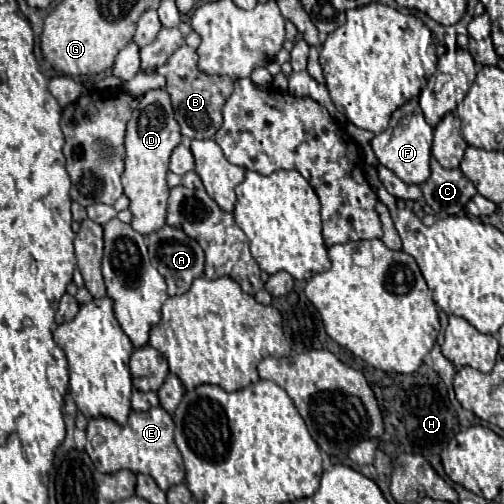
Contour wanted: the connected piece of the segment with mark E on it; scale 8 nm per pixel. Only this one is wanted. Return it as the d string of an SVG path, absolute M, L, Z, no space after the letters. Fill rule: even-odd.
M152 407L148 411L132 411L126 425L118 425L110 417L94 417L86 427L86 451L92 457L96 469L102 473L116 473L130 469L132 473L148 473L162 491L184 481L182 455L174 443L174 421L164 407Z

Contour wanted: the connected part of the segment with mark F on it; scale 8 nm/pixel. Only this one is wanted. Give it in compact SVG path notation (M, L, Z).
M410 99L402 107L398 107L392 113L388 129L382 131L380 135L376 135L370 141L370 145L372 145L374 153L376 153L376 159L382 165L386 165L390 171L394 171L396 177L400 177L404 183L420 185L430 177L432 127L424 121L418 99Z

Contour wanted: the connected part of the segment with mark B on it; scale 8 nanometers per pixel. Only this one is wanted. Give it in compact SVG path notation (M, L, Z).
M188 45L174 51L174 55L168 59L164 67L158 69L158 73L166 77L166 89L172 97L176 121L182 127L182 135L190 139L212 139L222 125L222 107L226 99L232 95L234 83L228 81L228 77L222 77L222 79L204 77L204 73L196 69L196 51L190 49Z

